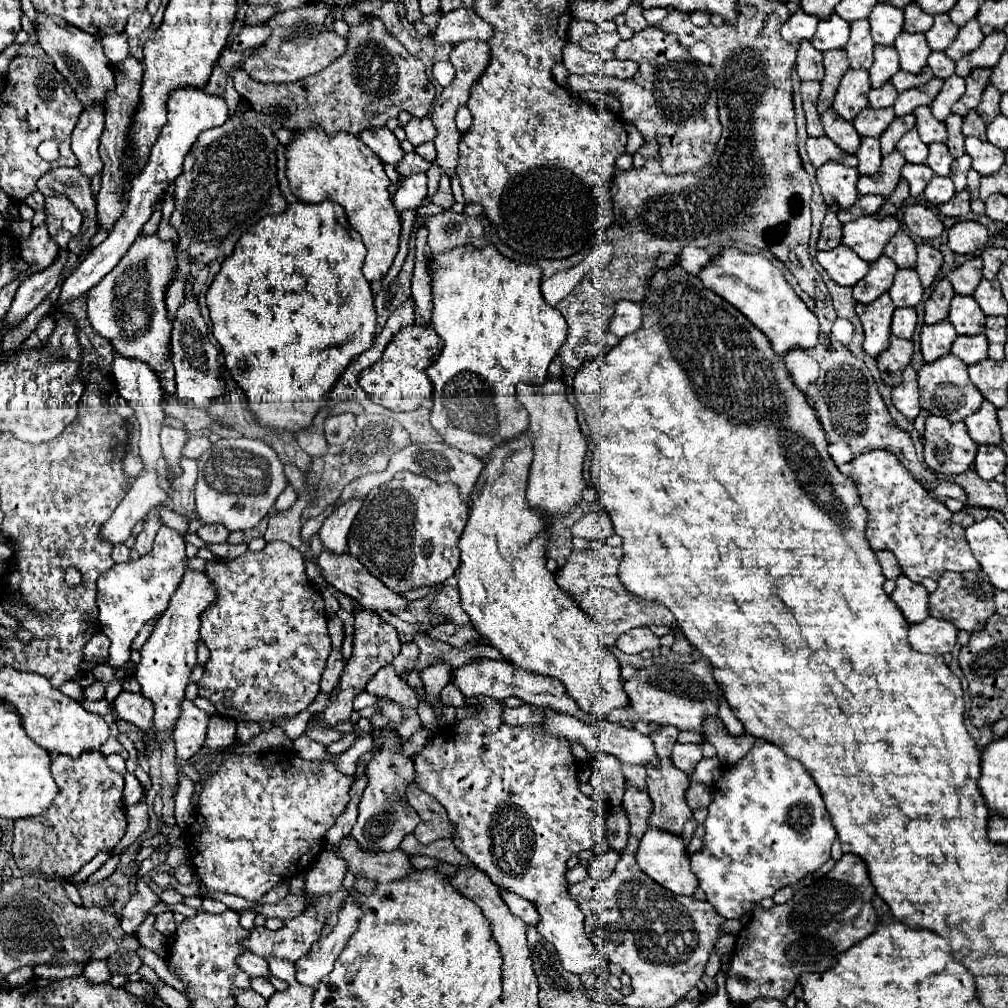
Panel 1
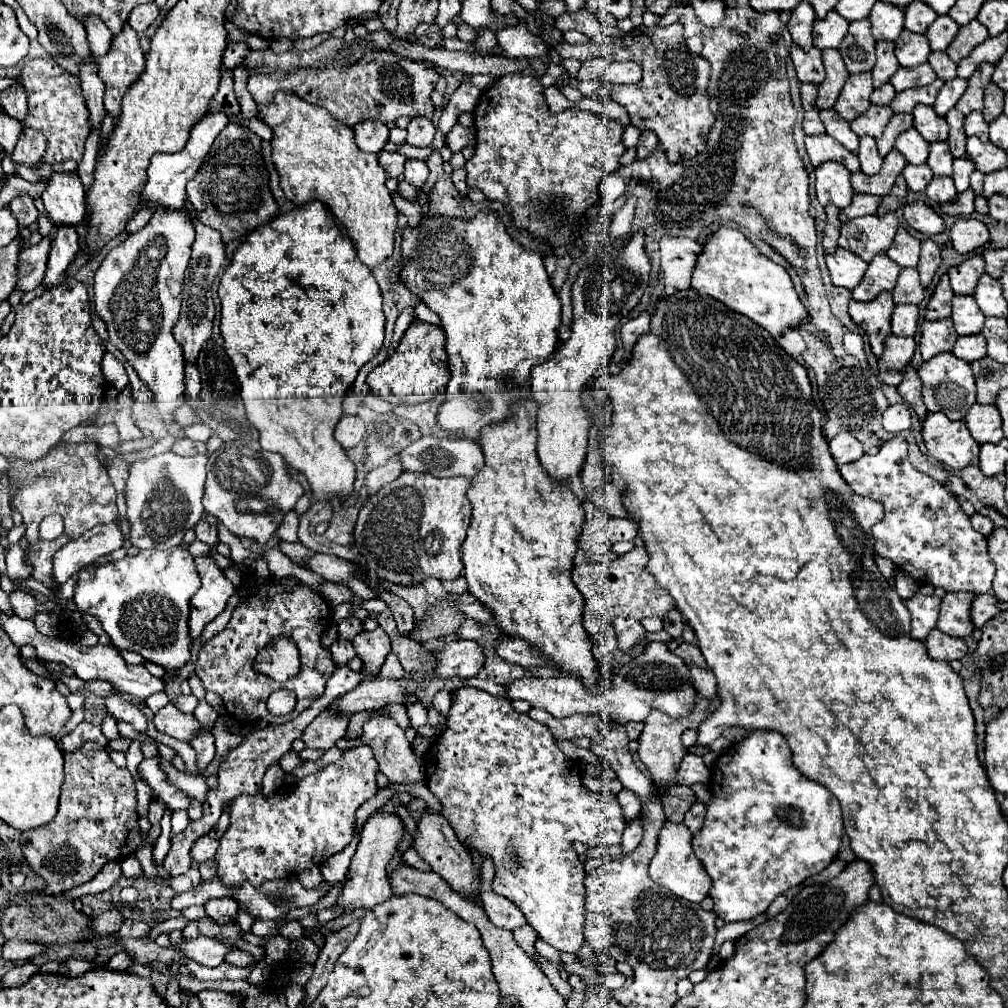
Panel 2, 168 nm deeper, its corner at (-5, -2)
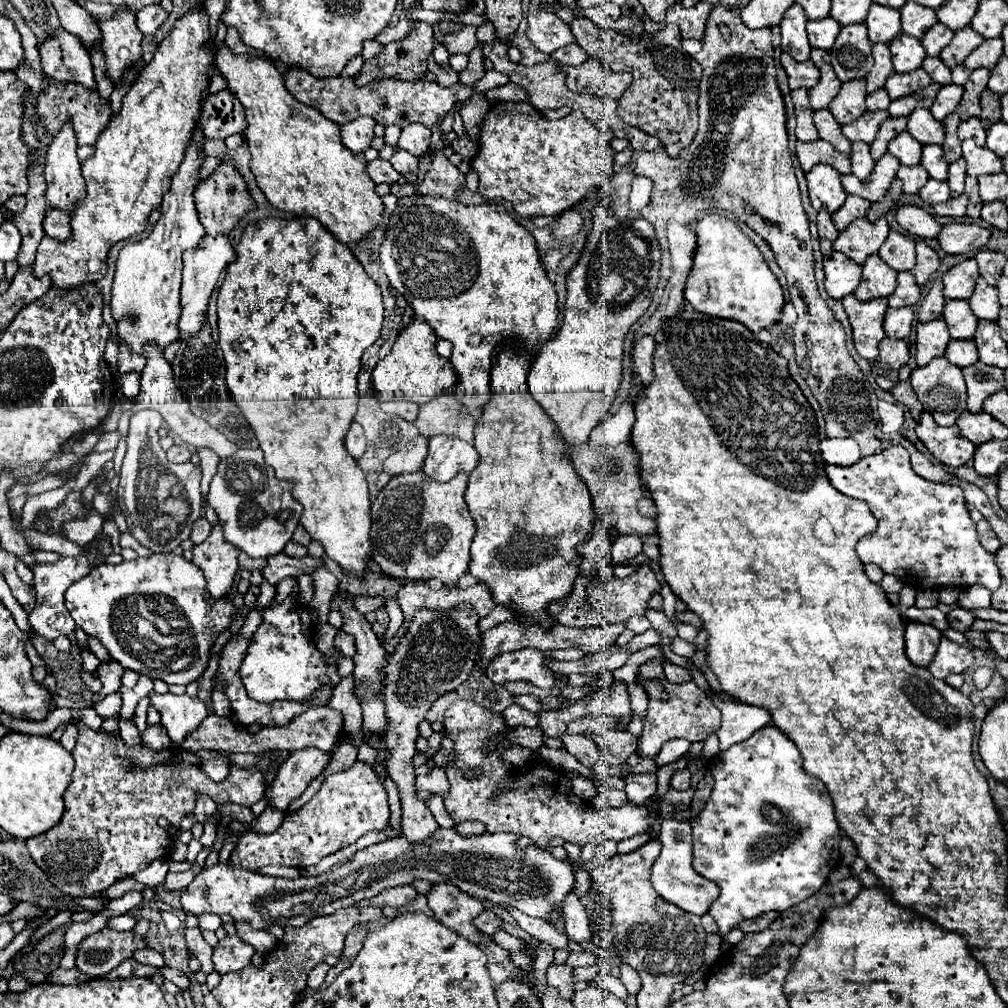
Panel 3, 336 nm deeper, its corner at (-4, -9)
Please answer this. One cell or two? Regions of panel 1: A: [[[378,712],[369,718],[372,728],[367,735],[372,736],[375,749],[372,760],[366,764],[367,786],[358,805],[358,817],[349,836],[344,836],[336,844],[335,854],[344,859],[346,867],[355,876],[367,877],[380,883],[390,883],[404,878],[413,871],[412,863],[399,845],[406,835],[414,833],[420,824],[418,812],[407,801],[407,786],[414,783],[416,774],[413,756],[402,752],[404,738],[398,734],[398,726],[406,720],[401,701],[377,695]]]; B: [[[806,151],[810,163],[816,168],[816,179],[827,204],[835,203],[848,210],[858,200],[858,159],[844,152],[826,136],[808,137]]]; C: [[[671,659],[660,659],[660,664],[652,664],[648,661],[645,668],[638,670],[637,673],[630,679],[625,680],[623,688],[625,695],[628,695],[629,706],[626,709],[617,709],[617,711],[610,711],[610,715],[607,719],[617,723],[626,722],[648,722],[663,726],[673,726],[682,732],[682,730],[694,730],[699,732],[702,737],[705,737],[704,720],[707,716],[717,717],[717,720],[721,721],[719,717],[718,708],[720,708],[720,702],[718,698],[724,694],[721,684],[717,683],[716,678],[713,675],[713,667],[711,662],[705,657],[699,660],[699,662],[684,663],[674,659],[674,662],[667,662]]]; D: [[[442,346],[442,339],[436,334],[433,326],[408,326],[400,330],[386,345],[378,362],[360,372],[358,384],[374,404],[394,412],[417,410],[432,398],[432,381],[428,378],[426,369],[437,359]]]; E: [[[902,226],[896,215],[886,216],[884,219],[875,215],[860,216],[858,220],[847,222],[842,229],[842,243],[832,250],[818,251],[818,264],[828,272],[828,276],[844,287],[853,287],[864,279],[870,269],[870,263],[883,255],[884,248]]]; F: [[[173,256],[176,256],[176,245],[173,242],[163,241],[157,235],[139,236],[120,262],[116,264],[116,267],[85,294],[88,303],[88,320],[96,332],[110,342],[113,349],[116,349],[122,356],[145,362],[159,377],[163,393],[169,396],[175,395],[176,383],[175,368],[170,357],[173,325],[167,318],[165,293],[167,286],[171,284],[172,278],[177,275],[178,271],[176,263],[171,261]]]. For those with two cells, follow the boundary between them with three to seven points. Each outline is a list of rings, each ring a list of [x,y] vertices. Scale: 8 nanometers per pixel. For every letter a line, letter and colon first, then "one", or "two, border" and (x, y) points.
A: two, border (350, 835), (361, 847), (374, 850), (390, 850), (399, 847)
B: two, border (856, 167), (830, 160), (822, 163), (816, 169)
C: one
D: one
E: two, border (841, 244), (847, 245), (869, 263)
F: one

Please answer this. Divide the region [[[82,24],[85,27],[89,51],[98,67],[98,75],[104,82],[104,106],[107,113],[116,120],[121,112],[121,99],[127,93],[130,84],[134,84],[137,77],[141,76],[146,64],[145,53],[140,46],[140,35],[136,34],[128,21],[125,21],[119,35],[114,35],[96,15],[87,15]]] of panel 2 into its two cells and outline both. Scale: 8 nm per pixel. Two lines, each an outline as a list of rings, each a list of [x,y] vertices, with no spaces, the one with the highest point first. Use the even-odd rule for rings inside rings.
[[[87,15],[82,24],[85,27],[89,51],[94,59],[107,54],[114,36],[111,30],[96,15]]]
[[[125,21],[119,35],[113,36],[108,53],[96,59],[98,75],[104,82],[104,106],[116,120],[121,112],[121,99],[130,84],[134,84],[145,66],[145,53],[140,46],[140,35]]]

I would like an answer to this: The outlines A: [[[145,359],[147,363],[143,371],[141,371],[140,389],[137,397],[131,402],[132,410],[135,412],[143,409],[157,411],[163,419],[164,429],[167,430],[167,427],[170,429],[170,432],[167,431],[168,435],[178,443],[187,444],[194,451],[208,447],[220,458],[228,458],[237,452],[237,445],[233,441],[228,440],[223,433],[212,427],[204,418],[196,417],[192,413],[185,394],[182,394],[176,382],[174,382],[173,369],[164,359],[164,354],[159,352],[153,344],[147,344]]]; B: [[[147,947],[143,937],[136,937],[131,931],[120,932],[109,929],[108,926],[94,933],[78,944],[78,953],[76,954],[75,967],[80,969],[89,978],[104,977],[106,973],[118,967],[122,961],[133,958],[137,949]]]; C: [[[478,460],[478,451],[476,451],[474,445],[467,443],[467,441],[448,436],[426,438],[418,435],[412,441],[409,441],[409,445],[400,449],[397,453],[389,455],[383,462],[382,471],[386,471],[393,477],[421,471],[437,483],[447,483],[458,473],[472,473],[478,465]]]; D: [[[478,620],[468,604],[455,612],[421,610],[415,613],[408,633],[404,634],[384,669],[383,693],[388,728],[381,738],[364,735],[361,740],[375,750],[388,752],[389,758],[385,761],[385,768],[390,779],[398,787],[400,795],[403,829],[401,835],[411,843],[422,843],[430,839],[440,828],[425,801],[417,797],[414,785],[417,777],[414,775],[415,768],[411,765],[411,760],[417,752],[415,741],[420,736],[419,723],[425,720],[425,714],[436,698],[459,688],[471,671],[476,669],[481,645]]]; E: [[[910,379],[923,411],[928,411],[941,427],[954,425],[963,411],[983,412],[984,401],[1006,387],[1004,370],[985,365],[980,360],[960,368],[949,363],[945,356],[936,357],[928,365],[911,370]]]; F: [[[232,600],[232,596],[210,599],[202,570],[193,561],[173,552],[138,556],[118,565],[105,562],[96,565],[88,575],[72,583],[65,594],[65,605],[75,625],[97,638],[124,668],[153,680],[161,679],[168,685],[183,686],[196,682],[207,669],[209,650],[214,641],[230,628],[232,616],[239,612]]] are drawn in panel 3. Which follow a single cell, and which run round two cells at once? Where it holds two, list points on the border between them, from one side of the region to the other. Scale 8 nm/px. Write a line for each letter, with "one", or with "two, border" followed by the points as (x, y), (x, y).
A: one
B: one
C: two, border (429, 438), (423, 463), (420, 466), (421, 470)
D: one
E: two, border (962, 368), (961, 371), (966, 387), (967, 409)
F: one

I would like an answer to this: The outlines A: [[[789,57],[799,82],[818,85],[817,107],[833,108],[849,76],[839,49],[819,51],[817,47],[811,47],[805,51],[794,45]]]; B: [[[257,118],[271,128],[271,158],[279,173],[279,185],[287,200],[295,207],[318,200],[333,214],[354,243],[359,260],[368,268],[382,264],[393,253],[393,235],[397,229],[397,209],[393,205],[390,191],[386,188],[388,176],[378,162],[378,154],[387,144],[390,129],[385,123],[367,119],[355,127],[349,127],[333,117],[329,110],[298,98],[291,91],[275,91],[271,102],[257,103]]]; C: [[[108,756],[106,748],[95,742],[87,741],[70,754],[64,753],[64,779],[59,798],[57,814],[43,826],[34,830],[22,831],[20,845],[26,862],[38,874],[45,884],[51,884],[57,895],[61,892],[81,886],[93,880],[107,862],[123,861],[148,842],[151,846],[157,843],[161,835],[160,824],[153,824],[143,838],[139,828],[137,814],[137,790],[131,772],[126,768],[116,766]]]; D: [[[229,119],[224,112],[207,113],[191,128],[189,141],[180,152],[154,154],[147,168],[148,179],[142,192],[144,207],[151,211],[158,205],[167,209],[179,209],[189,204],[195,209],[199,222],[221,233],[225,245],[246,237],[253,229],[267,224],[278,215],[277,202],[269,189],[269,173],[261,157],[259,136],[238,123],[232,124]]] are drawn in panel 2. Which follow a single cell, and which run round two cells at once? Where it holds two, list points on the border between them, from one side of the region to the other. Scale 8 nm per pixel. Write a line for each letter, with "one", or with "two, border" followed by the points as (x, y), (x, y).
A: two, border (820, 51), (824, 78), (818, 85)
B: two, border (352, 127), (354, 143), (362, 151), (372, 152), (377, 155)
C: one
D: two, border (229, 121), (218, 133), (203, 161), (186, 184), (185, 194), (187, 203)

